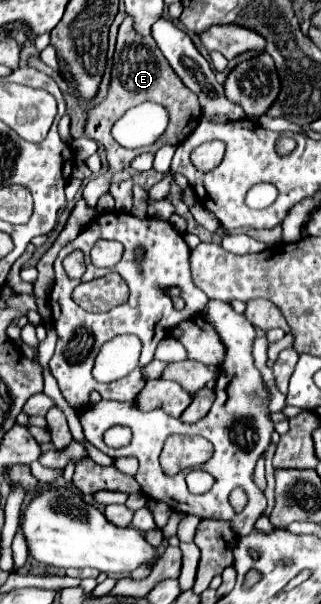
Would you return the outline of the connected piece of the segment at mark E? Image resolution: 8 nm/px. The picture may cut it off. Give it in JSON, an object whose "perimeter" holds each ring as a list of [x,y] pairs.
{"perimeter":[[[126,17],[118,29],[118,43],[116,43],[116,51],[114,51],[114,67],[112,67],[112,83],[110,83],[110,93],[108,97],[90,111],[88,115],[88,123],[86,123],[86,135],[98,143],[104,145],[106,153],[108,153],[108,171],[94,177],[82,191],[82,197],[88,199],[88,203],[92,207],[96,207],[98,199],[108,193],[110,187],[110,179],[116,171],[120,171],[122,167],[128,167],[130,161],[136,155],[126,155],[126,151],[122,151],[122,147],[114,141],[112,137],[112,125],[130,109],[140,105],[142,101],[156,101],[162,103],[168,111],[170,111],[170,129],[164,131],[164,135],[148,149],[154,153],[156,147],[160,145],[180,145],[200,123],[202,111],[196,99],[196,93],[188,91],[188,87],[184,87],[184,83],[180,81],[180,77],[174,75],[172,67],[168,65],[168,61],[164,59],[164,55],[160,55],[160,49],[156,45],[156,41],[152,37],[142,37],[140,33],[134,31],[132,27],[132,19]]]}

